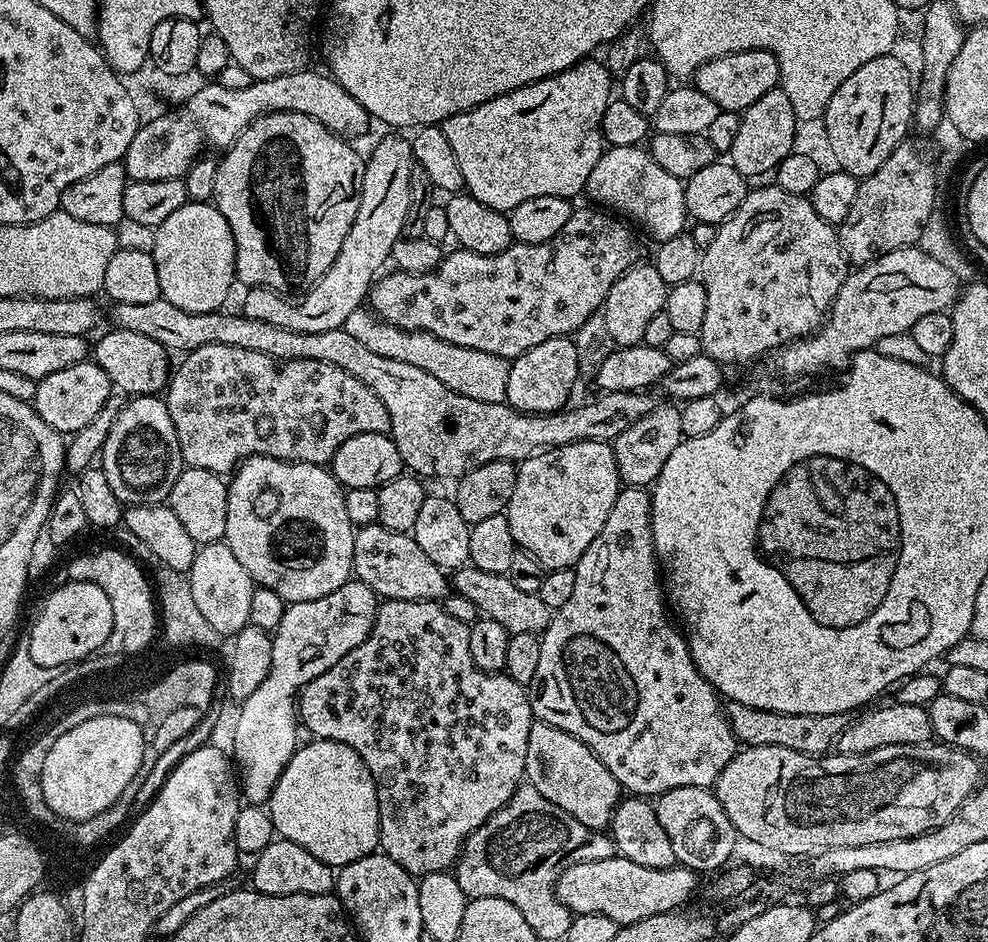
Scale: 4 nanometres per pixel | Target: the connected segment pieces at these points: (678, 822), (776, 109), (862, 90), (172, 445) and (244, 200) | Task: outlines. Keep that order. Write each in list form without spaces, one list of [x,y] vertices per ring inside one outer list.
[[[678,786],[678,790],[662,793],[654,807],[662,830],[670,837],[670,846],[674,846],[677,865],[703,874],[722,867],[731,858],[738,833],[730,818],[726,818],[726,810],[722,810],[722,802],[718,802],[712,788]]]
[[[780,86],[772,88],[754,106],[744,109],[738,126],[738,138],[730,153],[730,162],[746,178],[775,173],[776,167],[793,151],[795,128],[798,121],[790,98]]]
[[[879,56],[860,66],[838,86],[826,106],[822,119],[833,142],[841,172],[857,178],[874,174],[890,154],[909,135],[908,124],[914,120],[914,76],[896,57]]]
[[[138,396],[129,399],[113,420],[103,442],[100,453],[100,467],[106,474],[107,485],[114,491],[114,496],[121,504],[134,505],[165,503],[174,482],[180,477],[185,467],[181,458],[181,447],[178,446],[177,431],[170,418],[167,401],[161,397]]]
[[[272,112],[270,115],[260,116],[231,146],[223,153],[224,157],[219,157],[216,166],[216,177],[214,178],[214,194],[212,200],[216,209],[230,222],[230,234],[234,234],[234,246],[236,247],[236,278],[242,285],[246,284],[251,288],[269,288],[281,294],[296,294],[301,290],[314,287],[318,278],[330,270],[334,258],[338,258],[338,250],[342,250],[342,242],[346,239],[346,234],[358,214],[358,202],[360,201],[360,191],[362,190],[362,178],[364,177],[365,157],[359,156],[355,152],[353,145],[349,141],[343,140],[341,136],[335,136],[322,122],[310,118],[306,114],[297,112]]]

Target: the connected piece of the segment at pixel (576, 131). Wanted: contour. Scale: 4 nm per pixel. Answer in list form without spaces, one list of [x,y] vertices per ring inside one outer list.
[[[589,58],[579,60],[572,68],[518,90],[510,90],[498,98],[490,98],[490,102],[482,102],[482,106],[474,106],[445,120],[442,125],[444,134],[457,158],[467,195],[478,198],[482,206],[490,206],[505,214],[530,198],[576,198],[576,195],[581,195],[590,178],[590,170],[594,170],[598,158],[606,150],[604,132],[600,127],[602,114],[606,114],[606,106],[613,96],[614,80],[612,84],[607,66],[599,64],[596,58]]]

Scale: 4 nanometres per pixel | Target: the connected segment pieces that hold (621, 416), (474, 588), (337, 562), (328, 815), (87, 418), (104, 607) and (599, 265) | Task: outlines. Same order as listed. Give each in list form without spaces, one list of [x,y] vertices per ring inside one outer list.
[[[158,299],[154,302],[112,304],[112,328],[130,330],[134,334],[146,334],[146,338],[154,338],[165,350],[173,353],[187,354],[198,350],[207,344],[225,344],[238,346],[242,350],[254,350],[257,354],[270,354],[275,360],[313,360],[326,362],[330,366],[338,366],[346,370],[346,374],[354,374],[358,382],[370,386],[374,394],[386,406],[386,414],[390,414],[390,433],[392,440],[398,446],[400,463],[409,473],[417,477],[433,476],[436,480],[455,481],[457,478],[470,474],[470,470],[478,470],[478,466],[486,466],[486,462],[511,460],[519,462],[529,460],[538,454],[546,454],[546,450],[554,450],[558,446],[570,446],[574,442],[589,440],[590,442],[611,442],[615,440],[622,430],[634,426],[638,418],[646,418],[650,410],[658,407],[658,400],[652,397],[651,391],[642,392],[605,392],[597,395],[593,404],[580,404],[577,408],[565,407],[559,412],[549,413],[546,416],[533,416],[524,412],[517,412],[507,402],[494,403],[478,401],[468,398],[465,394],[456,393],[448,386],[443,385],[438,378],[425,372],[419,366],[409,362],[398,361],[396,358],[386,358],[362,346],[353,335],[348,334],[345,328],[325,330],[321,333],[298,333],[294,330],[283,329],[282,326],[270,325],[269,322],[256,321],[243,314],[217,310],[215,312],[187,312],[178,310],[174,302]]]
[[[471,566],[457,568],[451,573],[450,584],[455,595],[462,598],[470,598],[474,602],[477,613],[481,617],[499,622],[509,636],[514,634],[543,634],[552,621],[553,609],[542,602],[539,592],[525,594],[510,582],[506,574],[486,574],[486,570],[478,570]]]
[[[252,456],[249,460],[243,460],[236,471],[231,473],[227,481],[228,501],[226,502],[226,530],[224,531],[223,543],[228,549],[246,566],[246,574],[250,574],[253,585],[272,590],[282,598],[285,605],[310,602],[312,599],[326,598],[328,594],[338,590],[340,586],[350,580],[353,575],[352,563],[354,562],[354,538],[356,529],[353,528],[350,518],[346,518],[346,502],[344,501],[345,489],[336,481],[327,467],[319,464],[302,464],[299,460],[279,460],[269,456]]]
[[[313,739],[312,744],[301,743],[282,770],[277,784],[269,797],[266,807],[272,816],[277,837],[310,850],[314,858],[329,864],[334,870],[345,868],[358,858],[366,858],[377,851],[380,843],[380,815],[378,814],[378,794],[370,770],[342,742]]]
[[[87,359],[80,364],[66,366],[66,370],[54,370],[54,374],[46,374],[46,378],[37,383],[36,397],[30,403],[46,426],[61,434],[73,434],[94,421],[113,392],[106,370]]]
[[[85,580],[64,582],[44,600],[36,621],[30,624],[32,632],[32,656],[40,664],[57,664],[60,660],[72,660],[80,652],[99,653],[107,645],[110,634],[114,631],[114,610],[110,598],[103,590],[98,590]]]
[[[577,207],[570,222],[562,226],[560,235],[550,242],[513,242],[509,248],[493,256],[455,250],[449,256],[447,253],[433,272],[421,276],[399,270],[389,271],[381,275],[371,287],[371,311],[384,322],[406,331],[429,332],[442,342],[485,351],[507,361],[526,354],[526,350],[530,350],[530,346],[538,346],[538,342],[546,342],[555,336],[572,336],[588,318],[603,309],[604,300],[610,294],[614,282],[618,282],[622,274],[629,272],[642,260],[641,237],[623,219],[599,207],[587,207]]]

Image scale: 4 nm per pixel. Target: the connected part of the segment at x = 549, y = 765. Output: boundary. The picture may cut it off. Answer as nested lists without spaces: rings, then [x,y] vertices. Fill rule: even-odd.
[[[533,723],[530,742],[526,746],[524,774],[527,783],[532,784],[542,798],[550,798],[554,806],[566,810],[566,814],[578,818],[578,822],[587,828],[607,829],[622,799],[620,784],[614,774],[602,766],[599,758],[578,742],[578,738],[549,724]]]

